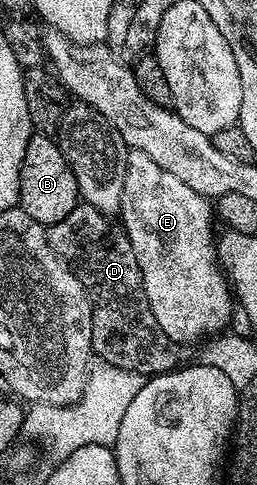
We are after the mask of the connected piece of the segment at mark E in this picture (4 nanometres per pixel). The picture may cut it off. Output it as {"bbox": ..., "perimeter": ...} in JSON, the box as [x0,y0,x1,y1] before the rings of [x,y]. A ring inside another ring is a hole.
{"bbox":[118,149,237,344],"perimeter":[[[128,149],[125,168],[125,188],[121,188],[121,204],[118,215],[123,218],[121,229],[133,244],[133,256],[137,256],[137,268],[141,268],[141,280],[153,320],[176,344],[195,342],[198,338],[210,339],[226,331],[231,324],[237,302],[233,297],[231,283],[219,264],[217,253],[217,234],[211,231],[213,206],[208,199],[202,198],[189,184],[177,180],[173,172],[165,172],[161,164],[151,160],[145,152]]]}

